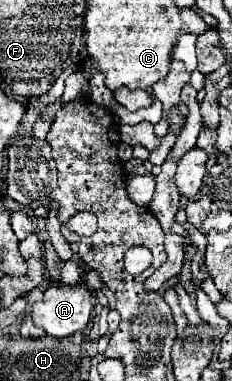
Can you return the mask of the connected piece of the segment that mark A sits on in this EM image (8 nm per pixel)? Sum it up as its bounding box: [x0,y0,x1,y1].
[33,285,93,337]

